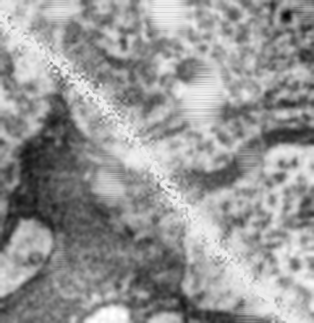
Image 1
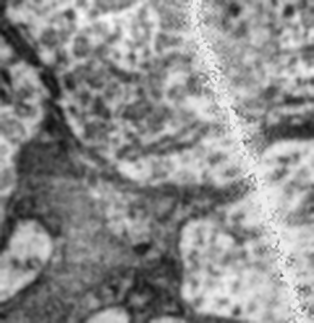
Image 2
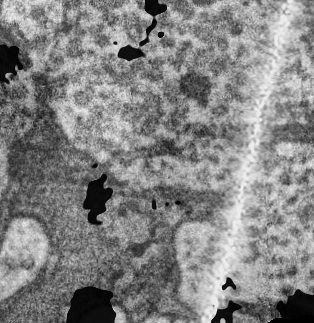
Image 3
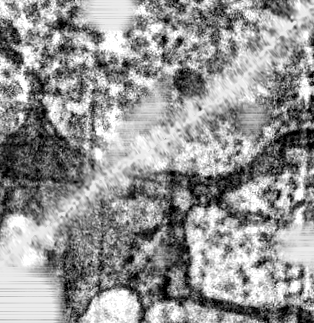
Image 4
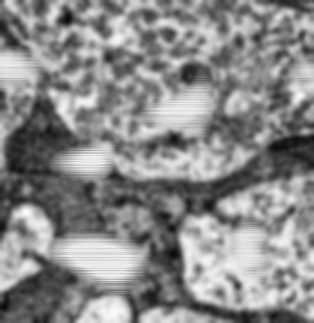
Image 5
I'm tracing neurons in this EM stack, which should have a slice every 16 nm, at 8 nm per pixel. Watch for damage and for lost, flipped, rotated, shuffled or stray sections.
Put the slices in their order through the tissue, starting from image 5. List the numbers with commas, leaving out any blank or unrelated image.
5, 4, 3, 2, 1

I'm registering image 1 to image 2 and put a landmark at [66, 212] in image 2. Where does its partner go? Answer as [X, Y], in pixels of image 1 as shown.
[68, 207]

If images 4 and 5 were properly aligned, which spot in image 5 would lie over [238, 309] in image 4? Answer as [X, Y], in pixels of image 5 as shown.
[230, 315]

